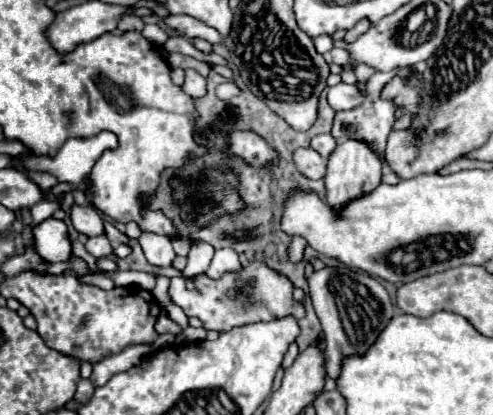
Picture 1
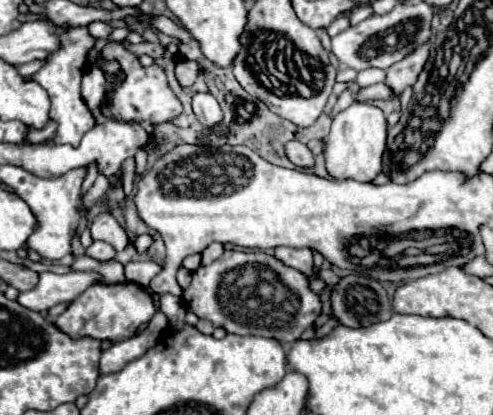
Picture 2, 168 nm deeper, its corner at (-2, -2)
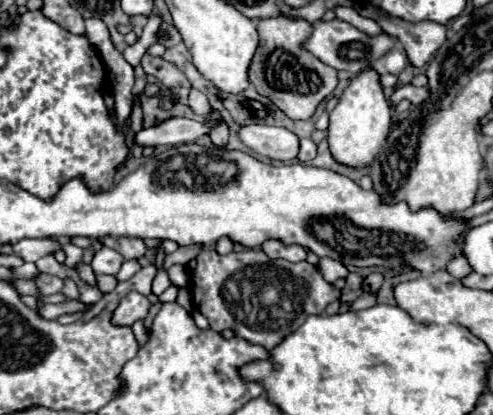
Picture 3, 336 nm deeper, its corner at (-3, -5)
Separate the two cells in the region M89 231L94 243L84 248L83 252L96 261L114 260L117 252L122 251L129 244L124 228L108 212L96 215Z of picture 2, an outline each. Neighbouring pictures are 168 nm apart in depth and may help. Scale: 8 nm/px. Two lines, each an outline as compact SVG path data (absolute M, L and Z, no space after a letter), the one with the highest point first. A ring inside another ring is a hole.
M108 212L96 215L89 231L93 240L110 243L116 252L122 251L129 244L124 228Z
M94 240L94 243L92 243L89 247L84 248L83 252L93 259L96 259L96 261L101 262L114 260L114 256L117 254L110 243L100 240Z

